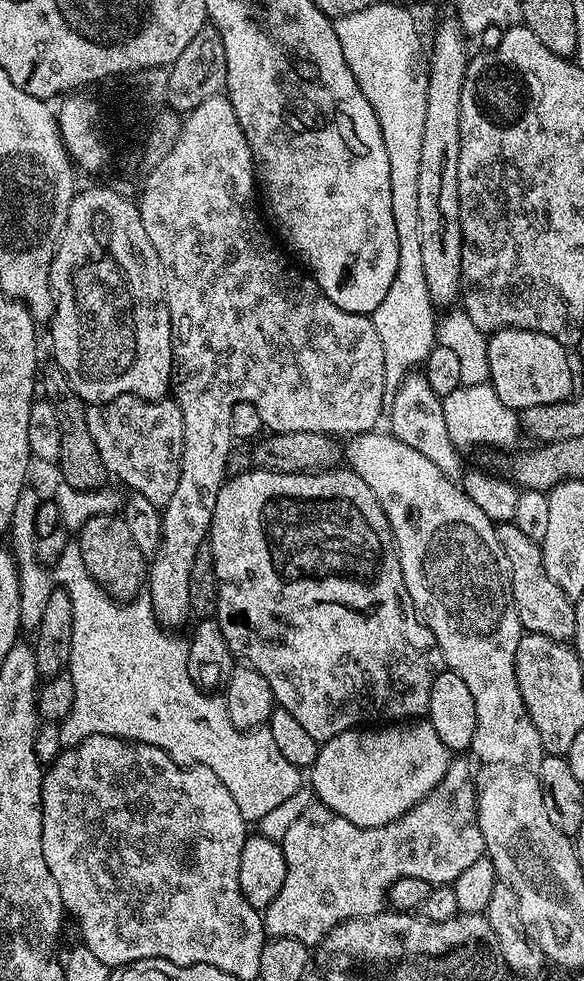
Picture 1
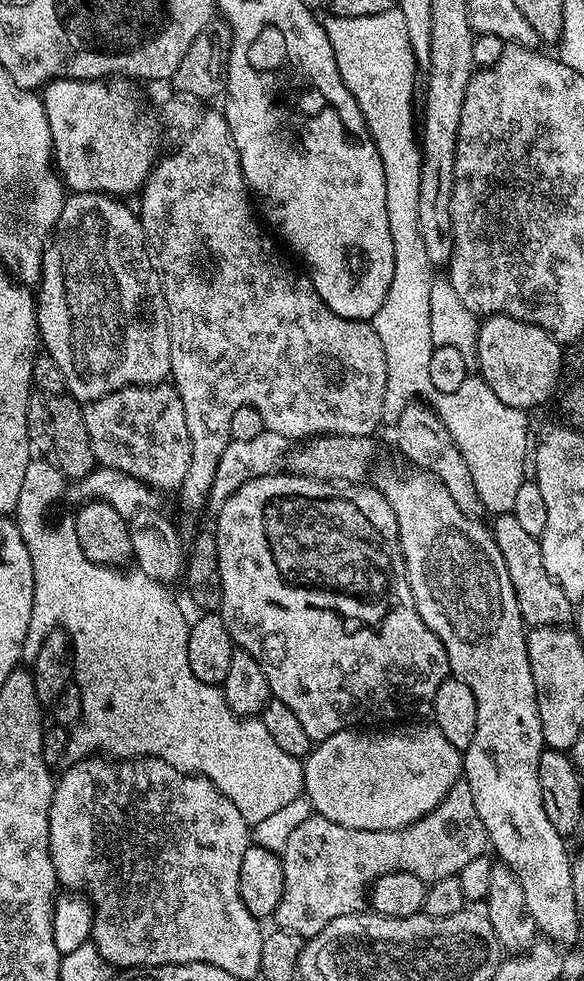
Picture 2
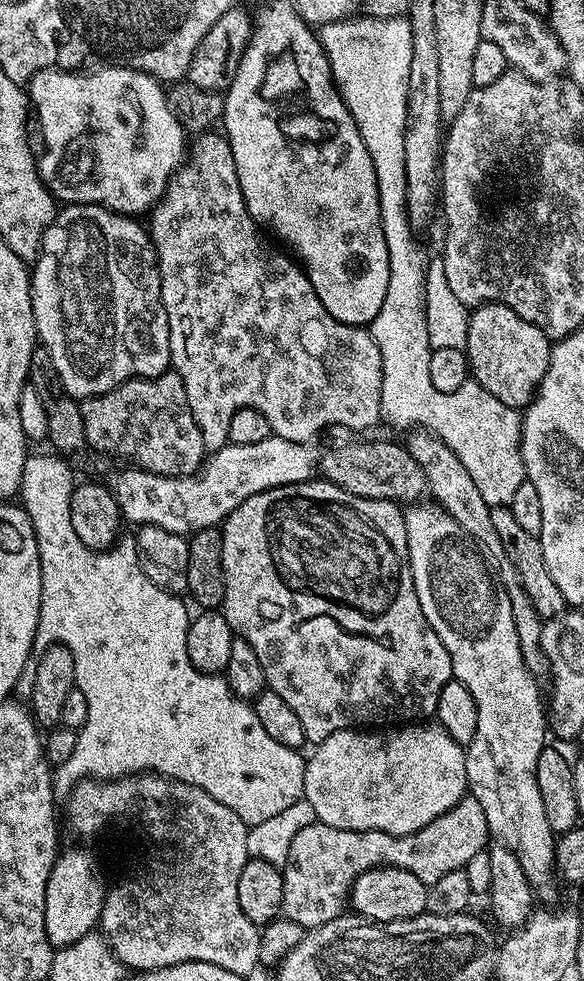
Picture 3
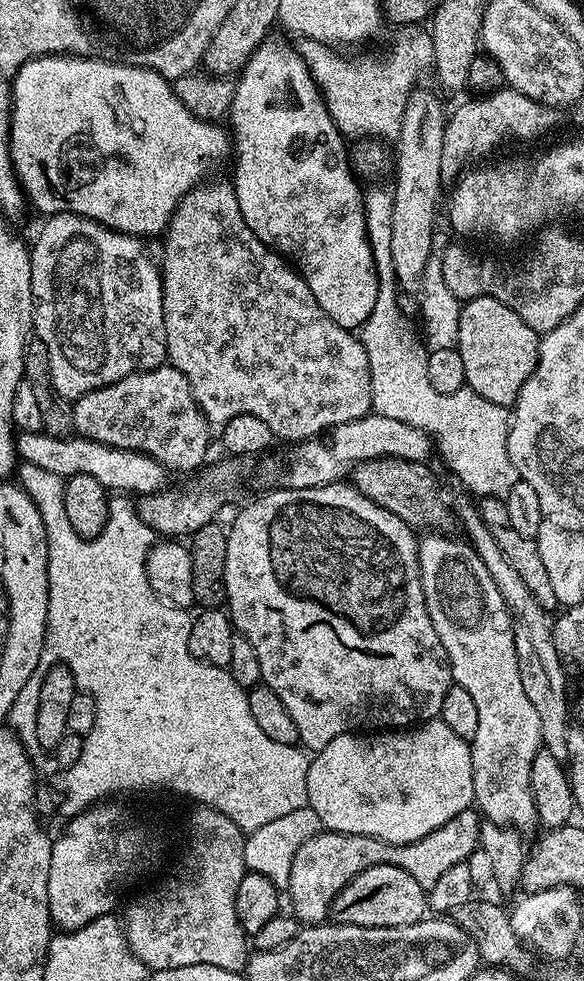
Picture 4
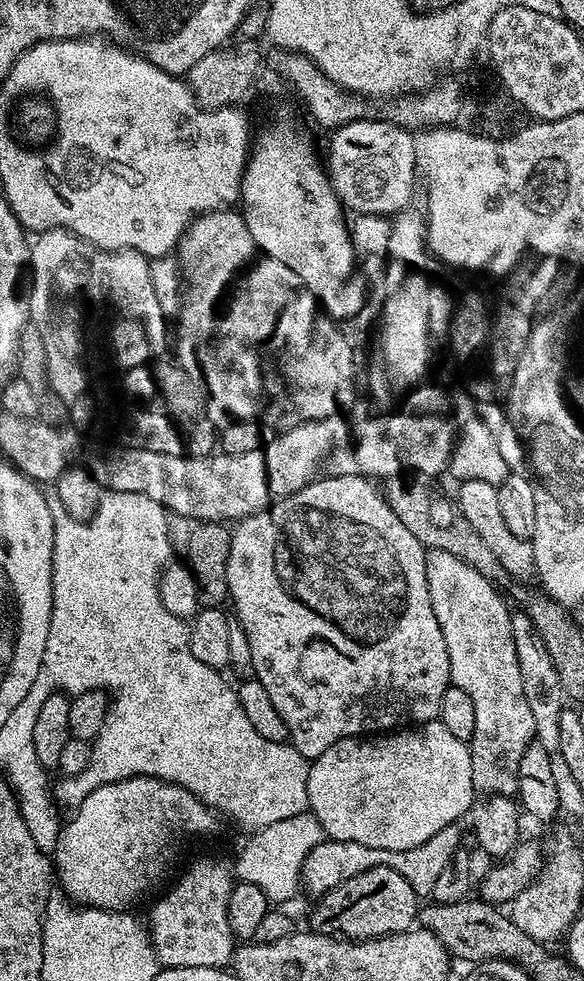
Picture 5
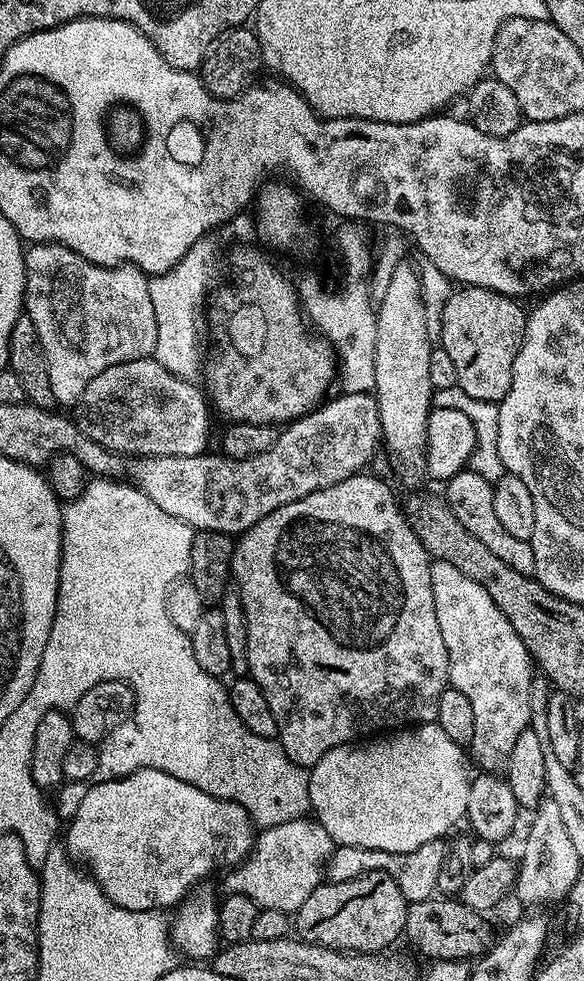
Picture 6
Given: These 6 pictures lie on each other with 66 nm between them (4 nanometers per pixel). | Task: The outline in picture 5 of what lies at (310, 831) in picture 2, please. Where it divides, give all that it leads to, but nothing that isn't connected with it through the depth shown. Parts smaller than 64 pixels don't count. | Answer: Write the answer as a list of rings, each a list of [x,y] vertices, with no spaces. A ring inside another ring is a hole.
[[[459,823],[442,826],[442,830],[438,830],[438,834],[434,834],[434,838],[426,838],[426,842],[422,842],[422,846],[414,846],[410,850],[401,852],[378,850],[370,846],[362,846],[359,842],[342,842],[326,838],[318,846],[314,846],[314,850],[310,850],[310,854],[306,854],[306,862],[302,866],[300,875],[303,891],[305,893],[308,891],[312,898],[319,898],[325,896],[330,890],[334,890],[334,886],[342,886],[342,882],[346,882],[366,870],[386,866],[390,870],[398,870],[398,874],[402,874],[402,878],[406,878],[406,882],[410,882],[410,886],[414,886],[417,897],[431,897],[434,881],[437,880],[442,869],[450,863],[450,858],[454,858],[454,854],[461,851],[460,827]]]

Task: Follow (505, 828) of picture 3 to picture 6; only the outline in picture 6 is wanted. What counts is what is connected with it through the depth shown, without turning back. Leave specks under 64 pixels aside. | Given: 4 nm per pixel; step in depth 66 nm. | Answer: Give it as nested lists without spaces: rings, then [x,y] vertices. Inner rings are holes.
[[[432,560],[430,582],[434,590],[434,610],[438,614],[438,630],[442,630],[442,642],[446,642],[448,655],[448,683],[462,690],[474,706],[474,742],[470,745],[470,760],[481,773],[500,774],[508,767],[508,759],[514,751],[514,742],[532,722],[532,682],[534,679],[534,661],[528,648],[518,638],[514,626],[494,606],[494,598],[482,590],[478,582],[466,578],[462,570],[450,566],[450,562]]]

